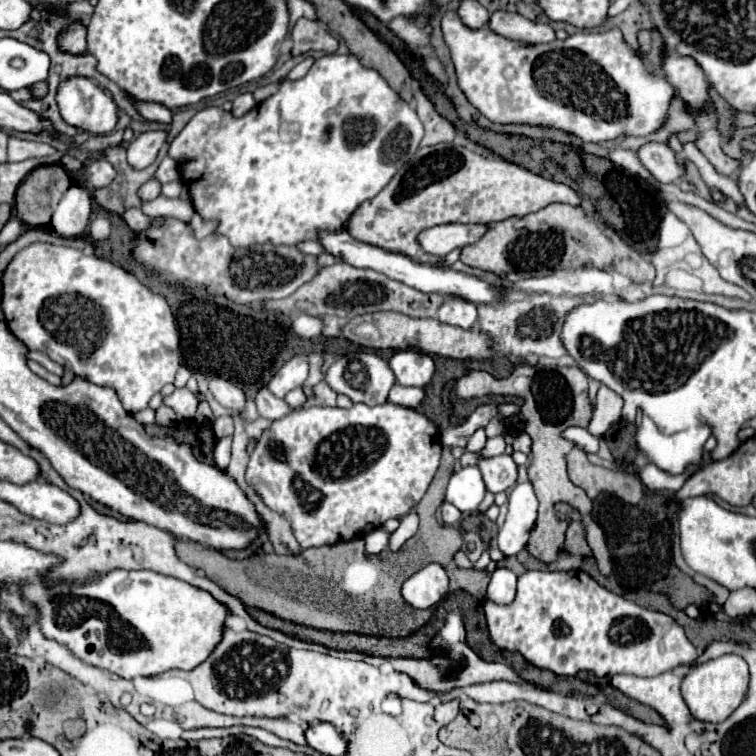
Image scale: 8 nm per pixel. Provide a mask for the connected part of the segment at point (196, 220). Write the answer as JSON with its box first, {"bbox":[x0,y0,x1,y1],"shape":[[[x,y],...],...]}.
{"bbox":[192,212,218,238],"shape":[[[196,212],[194,216],[192,216],[192,228],[194,228],[194,232],[196,232],[196,238],[204,238],[204,236],[208,236],[208,234],[212,234],[214,232],[214,228],[218,226],[218,222],[204,222],[202,220],[202,216]]]}

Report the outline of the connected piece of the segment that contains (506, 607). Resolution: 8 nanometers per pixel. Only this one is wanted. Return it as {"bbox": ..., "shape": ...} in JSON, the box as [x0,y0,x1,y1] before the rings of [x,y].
{"bbox":[484,570,698,678],"shape":[[[528,570],[522,576],[518,576],[516,598],[510,604],[494,604],[486,600],[484,612],[490,638],[500,650],[520,652],[530,664],[546,668],[558,676],[574,676],[580,670],[594,672],[598,678],[606,674],[658,676],[680,664],[690,664],[698,658],[698,650],[688,640],[684,628],[672,616],[642,608],[636,602],[606,590],[582,570],[568,570],[568,572]]]}

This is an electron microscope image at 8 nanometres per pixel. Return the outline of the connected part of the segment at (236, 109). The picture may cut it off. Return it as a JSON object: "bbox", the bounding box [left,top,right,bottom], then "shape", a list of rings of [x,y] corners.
{"bbox":[231,94,256,118],"shape":[[[240,94],[240,96],[236,96],[234,100],[232,100],[232,109],[231,112],[236,116],[236,118],[240,118],[240,116],[244,116],[248,110],[252,110],[256,106],[256,102],[254,102],[254,98],[252,98],[252,94]]]}

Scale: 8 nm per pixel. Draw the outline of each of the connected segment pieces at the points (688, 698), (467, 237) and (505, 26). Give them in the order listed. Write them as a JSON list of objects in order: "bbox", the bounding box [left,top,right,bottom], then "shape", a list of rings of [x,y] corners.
[{"bbox":[680,654,750,722],"shape":[[[724,654],[716,660],[708,660],[696,668],[692,668],[680,686],[682,698],[692,714],[692,718],[702,722],[724,722],[744,700],[744,694],[748,690],[750,672],[744,658],[736,654]]]},{"bbox":[420,224,484,256],"shape":[[[442,224],[420,232],[420,248],[434,256],[446,256],[454,248],[474,244],[484,232],[484,224]]]},{"bbox":[490,12,554,44],"shape":[[[494,12],[490,18],[490,28],[500,36],[528,44],[542,44],[554,40],[554,30],[550,24],[532,22],[516,12]]]}]

